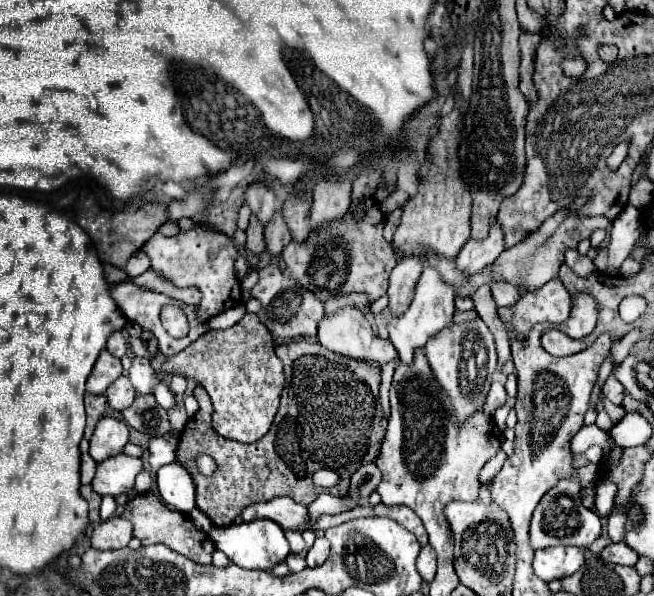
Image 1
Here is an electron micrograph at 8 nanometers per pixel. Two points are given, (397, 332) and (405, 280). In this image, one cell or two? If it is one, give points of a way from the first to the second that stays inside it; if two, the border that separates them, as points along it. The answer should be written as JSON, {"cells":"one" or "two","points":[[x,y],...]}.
{"cells":"two","points":[[393,315],[399,316],[403,314],[412,303],[416,284],[426,264]]}

